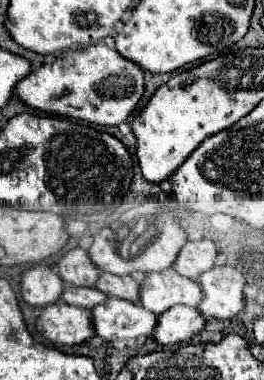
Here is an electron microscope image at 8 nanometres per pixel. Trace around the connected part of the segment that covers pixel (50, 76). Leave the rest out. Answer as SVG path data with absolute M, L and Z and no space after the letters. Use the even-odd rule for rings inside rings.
M104 43L90 45L84 51L66 51L38 71L32 71L18 83L16 95L30 107L46 113L82 119L96 125L124 123L144 95L144 71L116 49Z

